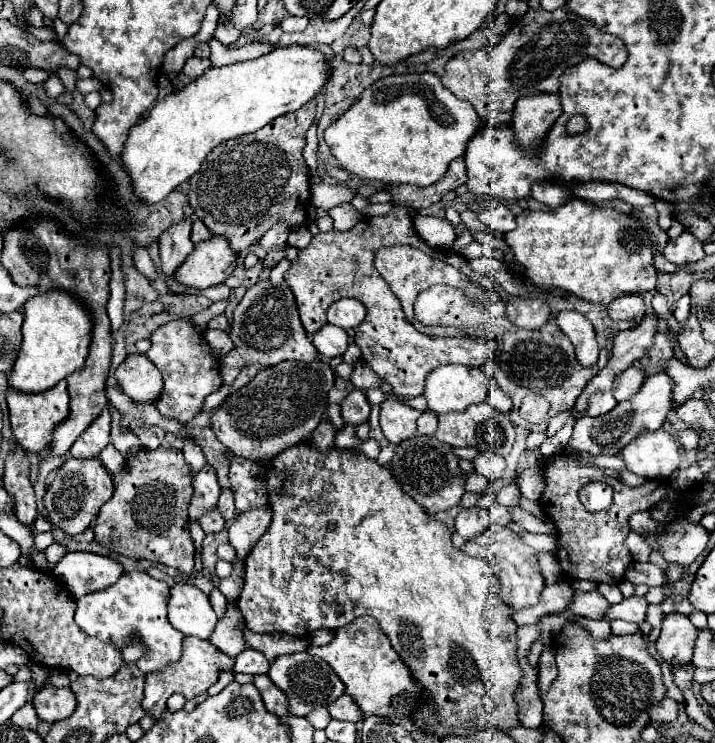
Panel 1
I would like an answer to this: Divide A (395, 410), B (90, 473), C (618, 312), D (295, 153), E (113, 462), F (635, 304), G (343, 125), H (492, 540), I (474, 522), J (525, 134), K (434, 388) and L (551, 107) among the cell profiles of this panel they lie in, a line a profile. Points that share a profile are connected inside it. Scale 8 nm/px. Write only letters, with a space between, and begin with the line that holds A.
A
B
C F
D
E
G
H
I
J L
K

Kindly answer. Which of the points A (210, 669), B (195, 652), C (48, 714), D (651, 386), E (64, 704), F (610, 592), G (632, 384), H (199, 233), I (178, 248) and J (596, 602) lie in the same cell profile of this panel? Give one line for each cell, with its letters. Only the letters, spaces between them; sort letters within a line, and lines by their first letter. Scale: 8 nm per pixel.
A B
C E
D
F
G
H
I
J

